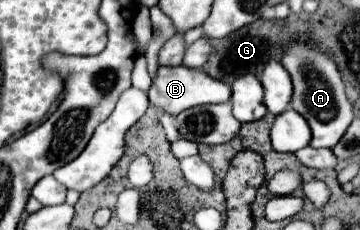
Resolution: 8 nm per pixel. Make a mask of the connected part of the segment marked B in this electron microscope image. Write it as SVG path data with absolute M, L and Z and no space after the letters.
M161 66L157 72L157 78L153 80L153 86L149 88L149 102L155 108L159 108L159 112L167 112L173 116L193 106L221 104L221 102L227 102L229 98L231 98L231 88L225 82L211 78L203 70L195 70L187 66Z

